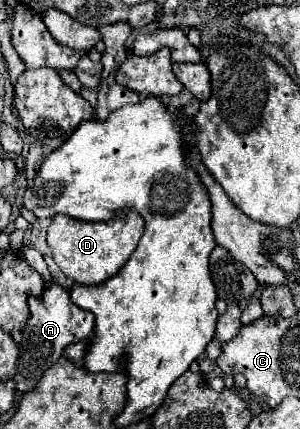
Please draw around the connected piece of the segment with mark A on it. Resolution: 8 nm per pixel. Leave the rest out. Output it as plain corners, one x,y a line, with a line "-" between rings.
56,281
44,287
42,297
28,297
30,307
30,319
22,327
22,341
18,345
20,357
16,361
16,389
20,393
26,393
28,389
34,389
36,381
42,377
44,369
48,369
50,363
54,363
54,355
62,355
64,347
70,343
86,341
94,333
94,317
90,311
84,311
76,307
70,301
70,291

